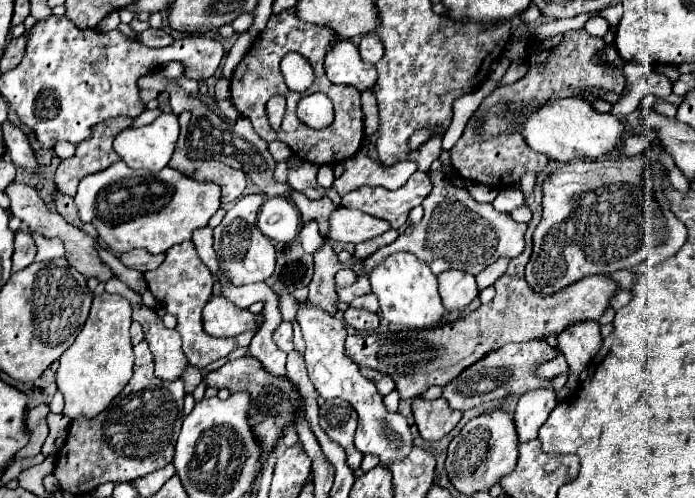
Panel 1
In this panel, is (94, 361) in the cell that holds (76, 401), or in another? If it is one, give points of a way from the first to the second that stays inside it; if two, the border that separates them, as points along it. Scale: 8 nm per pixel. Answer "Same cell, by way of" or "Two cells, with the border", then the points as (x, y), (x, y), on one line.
Same cell, by way of (85, 381)

